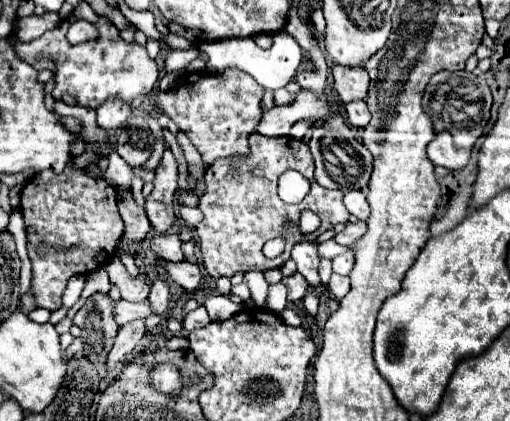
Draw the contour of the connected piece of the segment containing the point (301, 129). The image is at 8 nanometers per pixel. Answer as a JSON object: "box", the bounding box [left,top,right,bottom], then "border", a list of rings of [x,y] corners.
{"box":[290,119,316,139],"border":[[[316,119],[297,121],[291,127],[290,136],[294,139],[303,139],[308,128],[315,122],[316,122]]]}

